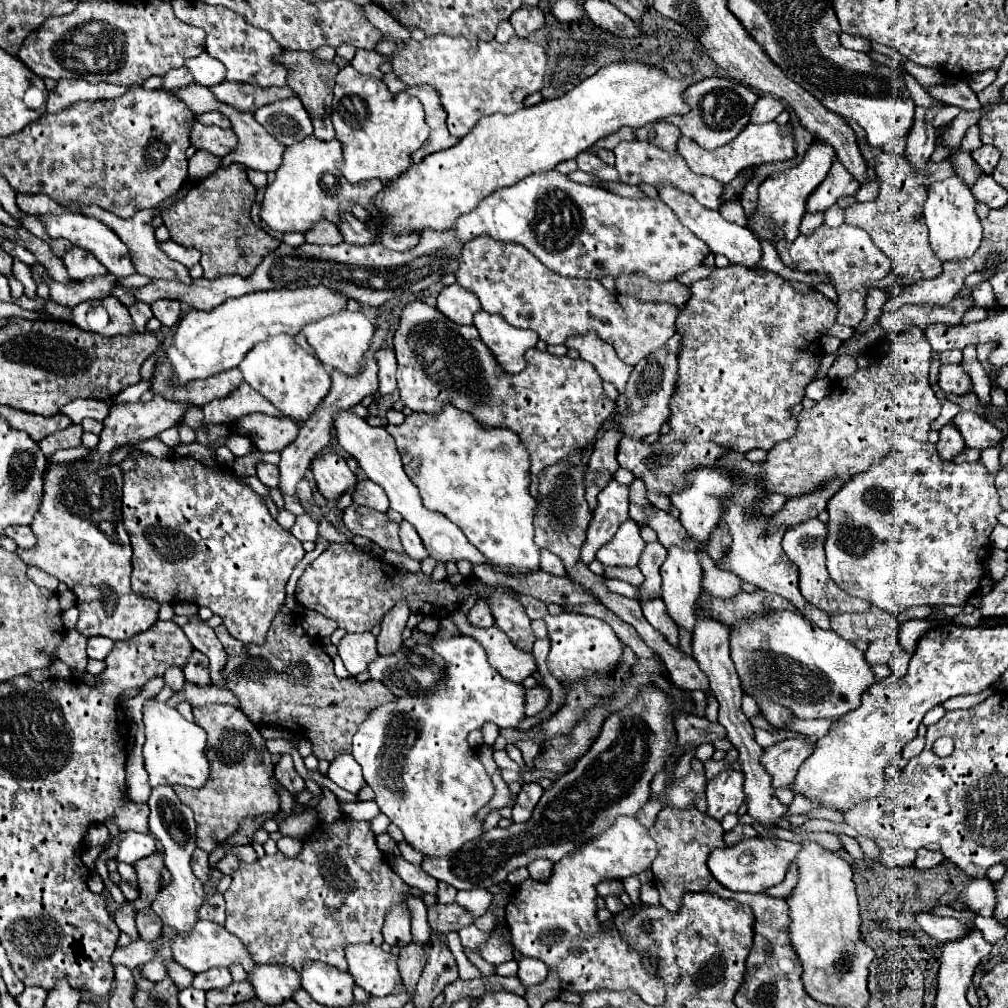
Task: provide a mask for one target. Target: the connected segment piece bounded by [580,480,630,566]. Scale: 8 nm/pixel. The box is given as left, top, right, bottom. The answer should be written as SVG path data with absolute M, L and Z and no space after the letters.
M610 480L608 486L598 496L598 506L592 512L590 528L586 534L586 542L580 552L580 562L590 564L596 560L596 552L604 542L612 540L616 530L624 520L628 520L628 486Z

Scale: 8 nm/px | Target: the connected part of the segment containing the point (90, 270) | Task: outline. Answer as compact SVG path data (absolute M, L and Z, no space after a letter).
M72 246L64 256L62 256L68 274L72 280L86 280L90 276L98 276L98 274L108 274L108 270L90 254L84 252L82 248Z

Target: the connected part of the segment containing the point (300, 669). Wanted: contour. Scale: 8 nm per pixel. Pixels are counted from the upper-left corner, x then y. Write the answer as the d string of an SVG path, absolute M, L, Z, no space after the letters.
M278 612L276 618L272 620L266 642L260 648L234 640L232 636L228 636L228 630L222 624L216 628L216 636L218 636L218 640L222 642L222 646L228 652L228 662L224 666L224 676L228 678L226 686L240 700L244 714L258 726L276 726L276 724L280 724L282 728L286 728L290 732L306 736L312 742L312 754L318 760L332 762L338 754L350 752L352 736L358 732L358 728L366 720L368 712L372 712L372 708L378 708L380 704L394 698L394 694L378 680L368 680L368 682L360 684L352 676L350 678L338 678L334 674L332 658L324 652L320 640L310 638L302 630L300 618L296 618L294 614Z

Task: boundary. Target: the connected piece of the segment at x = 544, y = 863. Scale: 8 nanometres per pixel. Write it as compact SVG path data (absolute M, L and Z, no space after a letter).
M534 860L528 864L528 872L530 872L530 878L532 880L538 880L538 882L546 882L552 874L552 862L550 860Z

